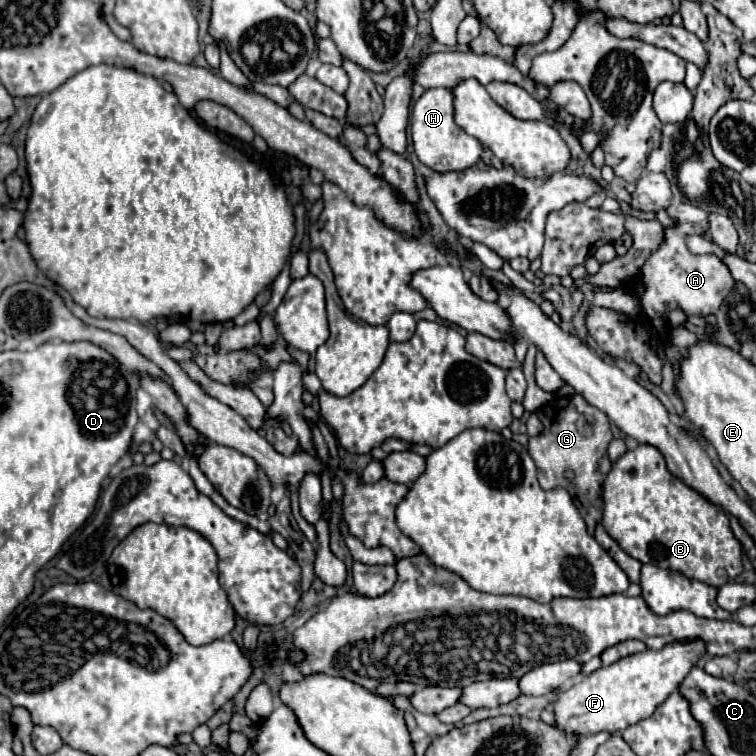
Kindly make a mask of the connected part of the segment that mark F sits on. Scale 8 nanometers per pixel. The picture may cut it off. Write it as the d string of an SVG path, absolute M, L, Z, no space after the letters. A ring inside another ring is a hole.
M680 642L668 644L662 650L646 650L640 654L626 656L616 664L602 666L596 672L584 676L578 684L568 688L566 692L558 692L552 710L556 718L556 728L562 734L572 736L590 736L596 732L616 732L624 730L648 716L662 704L676 688L680 680L690 672L692 664L696 664L704 656L704 642Z

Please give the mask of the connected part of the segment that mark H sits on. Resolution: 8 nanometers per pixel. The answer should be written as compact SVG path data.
M430 88L416 100L412 108L412 142L418 160L438 174L464 172L482 160L482 144L454 122L454 92L450 88Z

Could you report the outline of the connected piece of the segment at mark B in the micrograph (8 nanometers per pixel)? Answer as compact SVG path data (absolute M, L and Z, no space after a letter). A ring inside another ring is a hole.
M648 444L628 450L608 472L602 526L626 554L642 564L676 570L712 586L722 586L742 572L742 544L732 534L728 514L672 476L664 456Z

